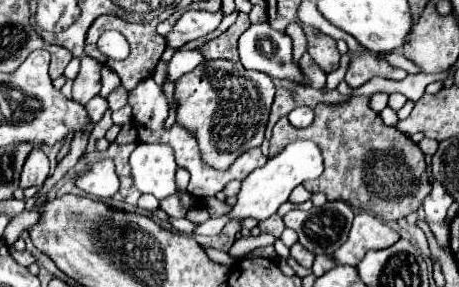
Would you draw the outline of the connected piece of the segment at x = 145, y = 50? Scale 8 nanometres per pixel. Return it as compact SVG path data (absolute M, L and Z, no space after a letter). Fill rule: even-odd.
M100 16L100 18L94 20L94 24L92 24L90 30L88 30L88 38L86 38L86 48L84 48L84 52L86 52L86 56L92 56L92 58L96 58L98 62L102 62L104 66L108 66L110 70L114 70L114 72L120 76L122 86L124 86L126 90L130 90L130 88L134 88L134 84L138 84L138 80L144 80L146 76L152 76L152 74L154 74L154 68L156 68L162 52L166 50L166 38L156 32L156 26L158 26L160 20L162 20L162 18L154 18L150 24L132 24L132 22L126 22L126 20L118 18L118 16ZM106 30L118 30L118 32L128 40L128 44L130 44L130 56L128 56L124 62L114 62L114 60L110 60L110 58L106 58L106 56L100 56L100 52L98 52L98 48L96 48L96 40L98 40L98 38L102 36L102 32L106 32Z

